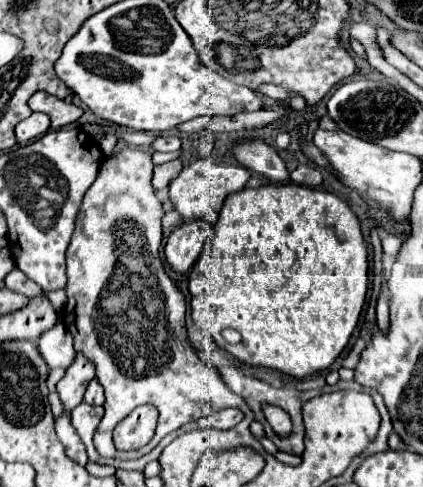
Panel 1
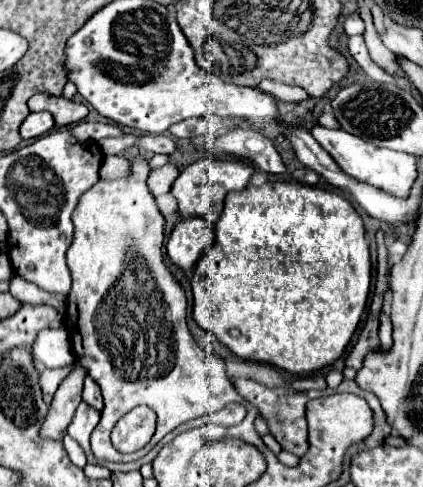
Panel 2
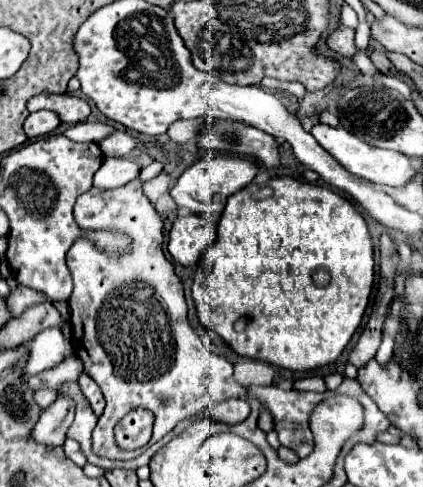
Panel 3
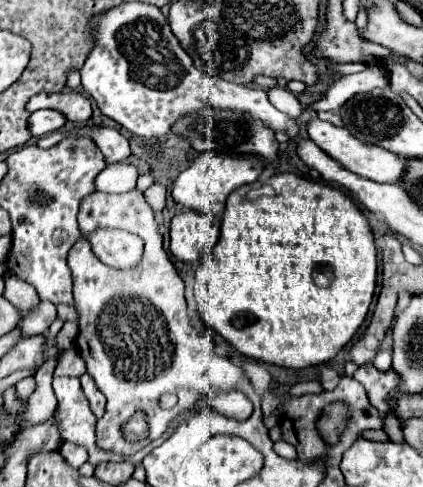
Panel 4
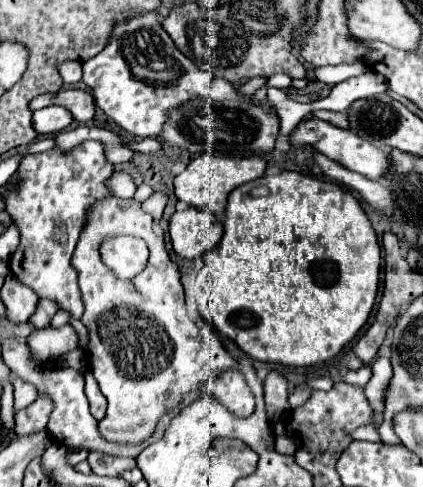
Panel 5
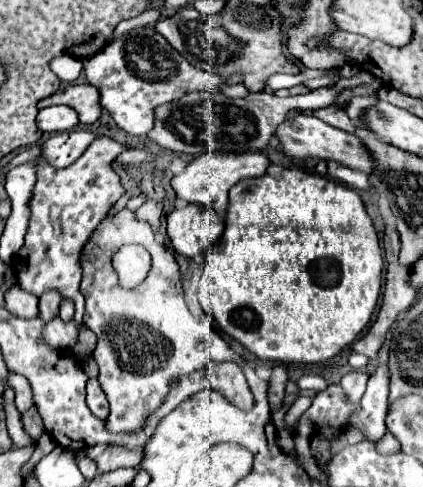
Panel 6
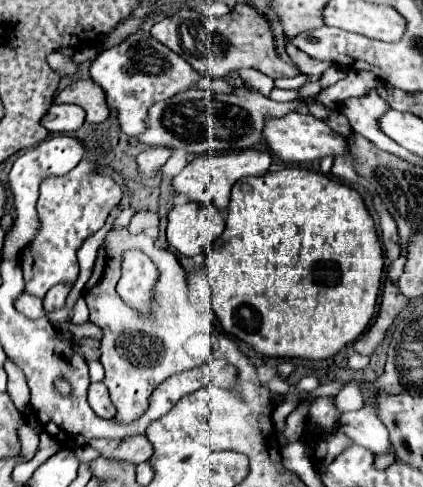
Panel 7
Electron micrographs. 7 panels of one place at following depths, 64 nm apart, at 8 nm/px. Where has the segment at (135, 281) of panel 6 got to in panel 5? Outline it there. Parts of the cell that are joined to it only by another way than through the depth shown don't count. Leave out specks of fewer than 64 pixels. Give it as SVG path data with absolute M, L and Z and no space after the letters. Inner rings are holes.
M118 236L102 244L102 260L122 280L132 280L148 264L148 248L144 240Z

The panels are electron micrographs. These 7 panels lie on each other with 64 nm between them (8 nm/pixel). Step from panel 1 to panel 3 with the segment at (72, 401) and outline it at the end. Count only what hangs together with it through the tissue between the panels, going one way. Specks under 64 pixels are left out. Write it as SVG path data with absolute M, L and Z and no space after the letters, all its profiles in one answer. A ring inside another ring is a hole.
M58 398L32 428L32 438L38 444L62 446L66 440L66 430L74 420L74 402L68 398Z

